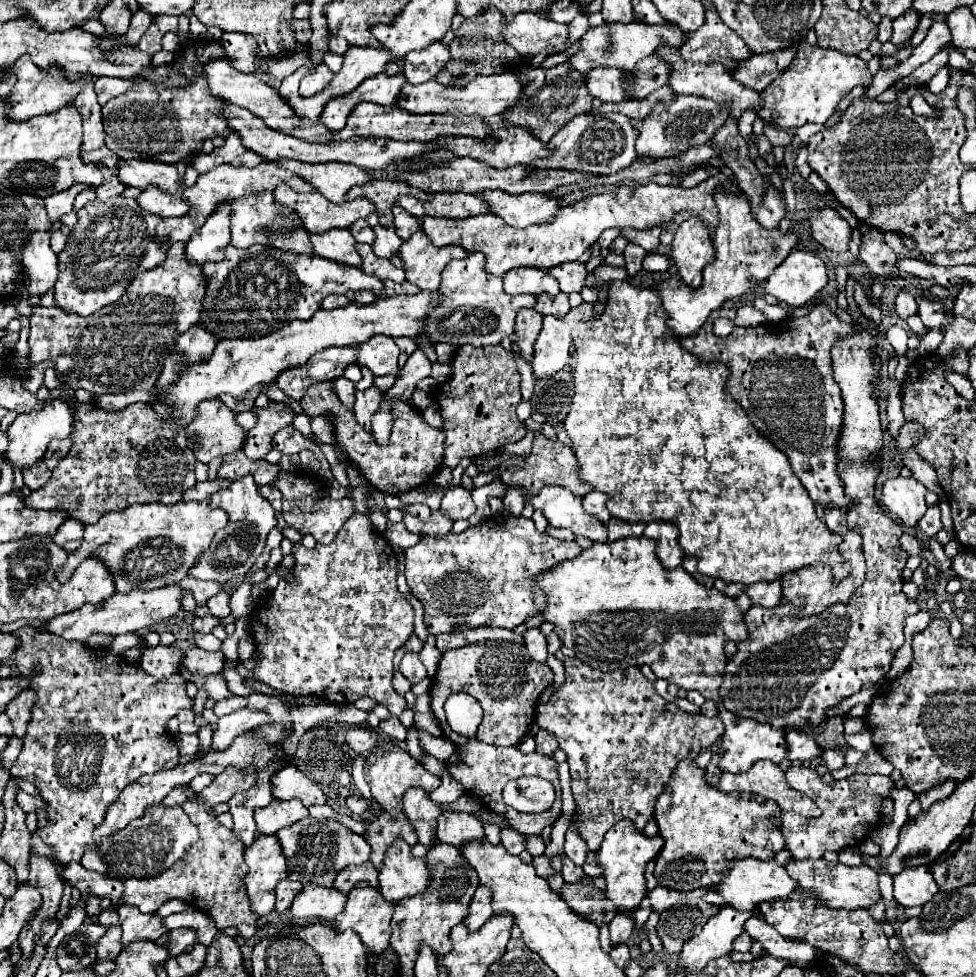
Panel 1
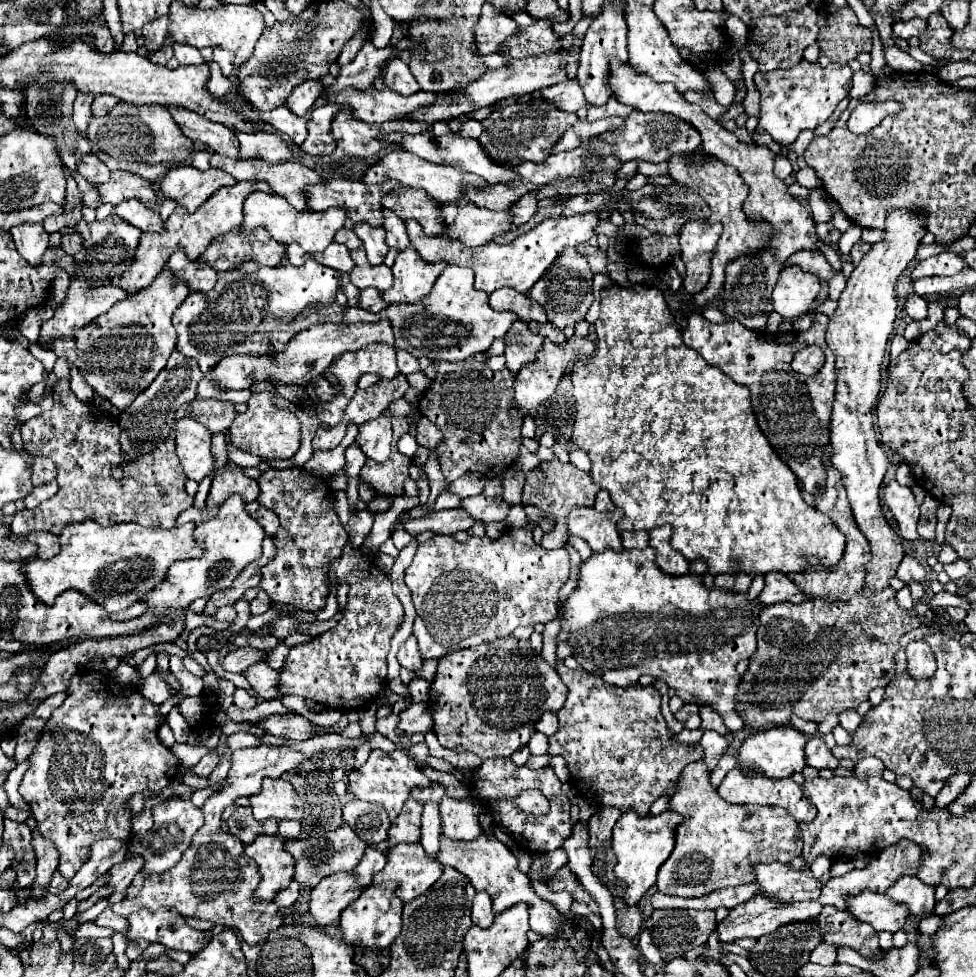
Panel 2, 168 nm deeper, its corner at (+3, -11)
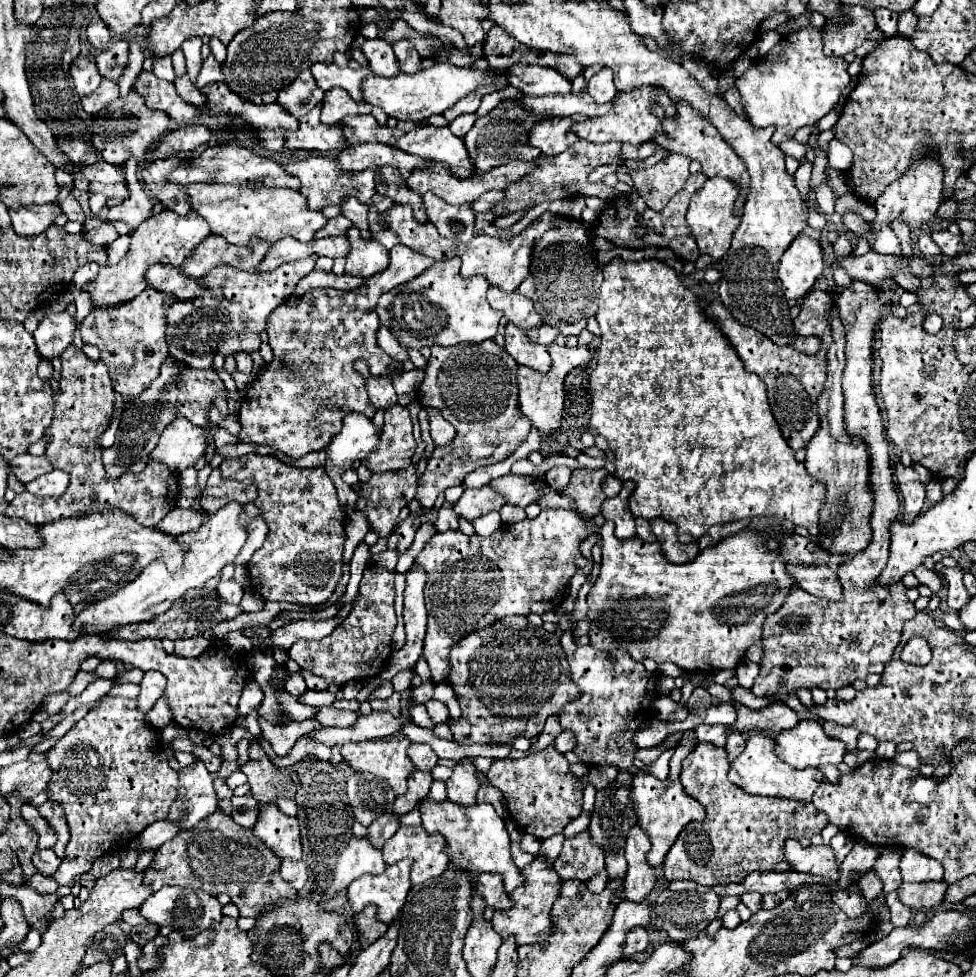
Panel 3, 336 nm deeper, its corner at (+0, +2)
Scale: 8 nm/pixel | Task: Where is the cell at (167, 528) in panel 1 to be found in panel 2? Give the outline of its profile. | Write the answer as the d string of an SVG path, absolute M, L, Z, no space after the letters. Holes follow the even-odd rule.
M80 522L76 526L68 526L60 534L60 554L52 560L30 558L24 566L28 572L28 582L44 604L54 604L54 598L64 590L80 590L88 594L94 602L108 608L108 612L122 612L132 602L154 590L160 582L164 582L168 568L176 560L196 558L204 554L200 542L192 536L196 524L188 522L184 526L174 528L144 528L140 524L112 524L100 526L98 522Z

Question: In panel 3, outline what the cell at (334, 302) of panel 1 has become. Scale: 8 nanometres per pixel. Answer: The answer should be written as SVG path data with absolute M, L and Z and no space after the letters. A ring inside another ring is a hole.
M421 273L413 281L385 293L377 303L377 315L381 325L391 329L391 333L397 335L397 341L407 349L481 343L495 337L503 317L503 313L491 309L487 289L489 283L483 277L463 279L459 273Z

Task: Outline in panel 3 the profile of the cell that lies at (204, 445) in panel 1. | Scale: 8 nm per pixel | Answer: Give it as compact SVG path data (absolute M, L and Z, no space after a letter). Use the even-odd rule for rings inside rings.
M177 417L165 427L159 445L151 451L149 459L167 465L173 473L181 473L185 467L191 467L203 453L203 429L191 425L183 417Z

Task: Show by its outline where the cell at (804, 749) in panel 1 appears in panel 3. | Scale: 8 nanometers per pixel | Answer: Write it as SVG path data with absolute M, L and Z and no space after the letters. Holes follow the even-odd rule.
M825 721L825 723L823 723L823 729L827 731L827 735L843 739L843 743L847 745L847 749L849 749L849 751L853 751L853 749L857 747L857 737L859 737L859 731L857 731L855 727L845 727L845 725L837 725L837 723Z

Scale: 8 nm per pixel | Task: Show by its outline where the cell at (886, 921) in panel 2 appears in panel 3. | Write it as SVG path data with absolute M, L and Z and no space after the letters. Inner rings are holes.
M927 881L927 883L903 883L899 887L899 899L911 909L931 909L943 903L945 891L947 891L945 881Z

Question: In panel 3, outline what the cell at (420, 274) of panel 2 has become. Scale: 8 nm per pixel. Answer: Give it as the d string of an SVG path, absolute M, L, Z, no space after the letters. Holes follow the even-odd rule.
M393 245L387 269L365 279L361 287L351 291L315 289L301 297L295 307L281 303L267 317L273 361L265 365L263 373L245 391L245 401L237 415L241 423L237 439L241 443L269 445L293 459L301 459L329 445L331 437L343 427L341 415L361 413L373 419L377 407L371 405L365 377L353 369L353 363L365 359L371 377L385 377L389 381L395 373L403 373L403 365L393 361L377 345L377 299L393 287L415 279L433 263L429 257L409 251L405 245Z

